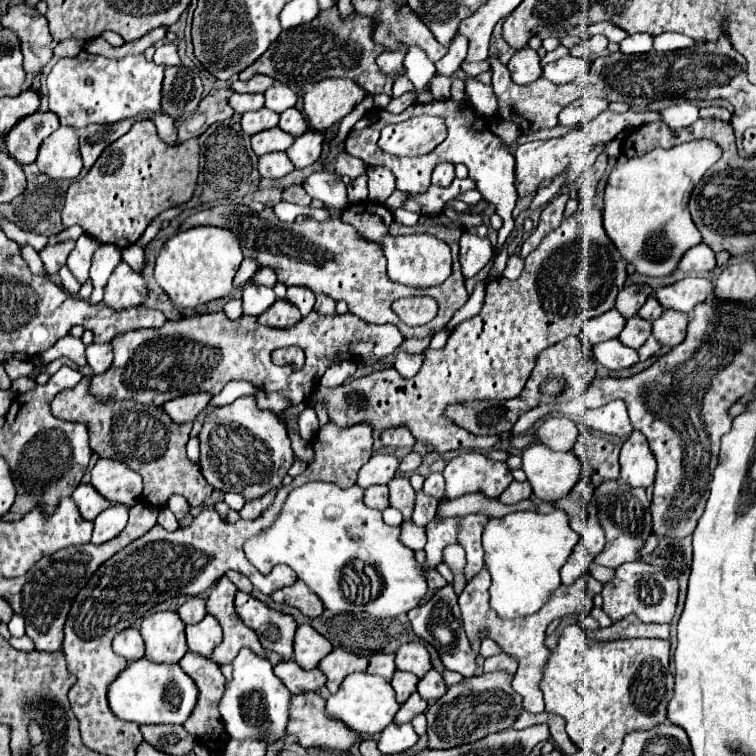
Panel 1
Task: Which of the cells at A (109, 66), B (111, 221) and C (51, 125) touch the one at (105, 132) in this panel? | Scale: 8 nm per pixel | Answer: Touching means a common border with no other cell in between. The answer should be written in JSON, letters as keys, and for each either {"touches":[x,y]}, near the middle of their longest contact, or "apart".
{"A":{"touches":[106,123]},"B":{"touches":[110,144]},"C":"apart"}

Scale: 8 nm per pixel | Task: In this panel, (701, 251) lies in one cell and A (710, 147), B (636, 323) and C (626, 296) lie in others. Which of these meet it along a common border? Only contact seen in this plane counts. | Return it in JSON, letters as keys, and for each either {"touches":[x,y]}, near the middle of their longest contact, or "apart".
{"A":{"touches":[686,253]},"B":"apart","C":"apart"}

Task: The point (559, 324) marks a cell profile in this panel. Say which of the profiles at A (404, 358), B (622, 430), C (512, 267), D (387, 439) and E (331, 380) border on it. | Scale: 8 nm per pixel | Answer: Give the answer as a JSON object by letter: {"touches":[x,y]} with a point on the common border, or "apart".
{"A":{"touches":[416,373]},"B":"apart","C":{"touches":[520,273]},"D":{"touches":[401,427]},"E":{"touches":[335,386]}}

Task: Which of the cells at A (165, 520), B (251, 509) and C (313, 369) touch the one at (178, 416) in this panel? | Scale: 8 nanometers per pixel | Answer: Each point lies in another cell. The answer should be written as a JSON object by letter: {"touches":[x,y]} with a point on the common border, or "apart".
{"A":"apart","B":"apart","C":{"touches":[188,394]}}

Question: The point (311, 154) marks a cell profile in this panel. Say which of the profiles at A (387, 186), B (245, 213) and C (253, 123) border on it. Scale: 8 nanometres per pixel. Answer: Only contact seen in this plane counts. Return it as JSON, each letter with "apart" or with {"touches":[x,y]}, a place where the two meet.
{"A":"apart","B":"apart","C":"apart"}

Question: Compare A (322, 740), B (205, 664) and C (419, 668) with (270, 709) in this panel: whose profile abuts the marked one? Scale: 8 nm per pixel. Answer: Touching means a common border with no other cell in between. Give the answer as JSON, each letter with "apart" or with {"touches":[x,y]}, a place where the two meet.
{"A":{"touches":[288,717]},"B":{"touches":[220,715]},"C":"apart"}

